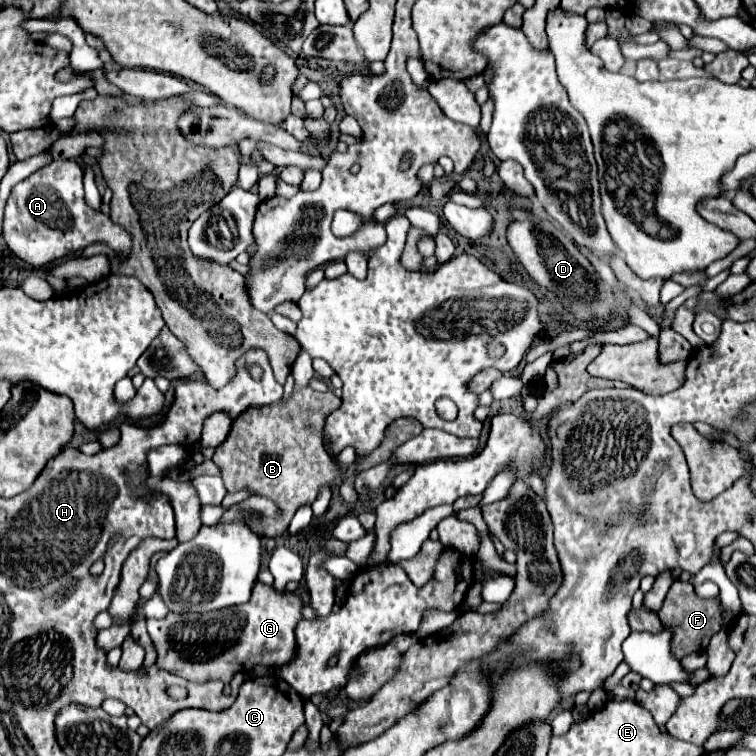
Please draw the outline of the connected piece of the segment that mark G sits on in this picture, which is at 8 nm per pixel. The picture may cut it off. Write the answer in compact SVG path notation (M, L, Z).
M256 582L248 602L240 606L228 606L224 610L214 610L208 614L176 614L168 612L162 620L148 620L148 634L156 646L156 666L168 672L174 672L192 682L210 682L222 680L230 682L236 672L250 672L254 666L280 668L286 666L296 656L296 624L302 620L302 598L288 590L276 590L264 582Z

